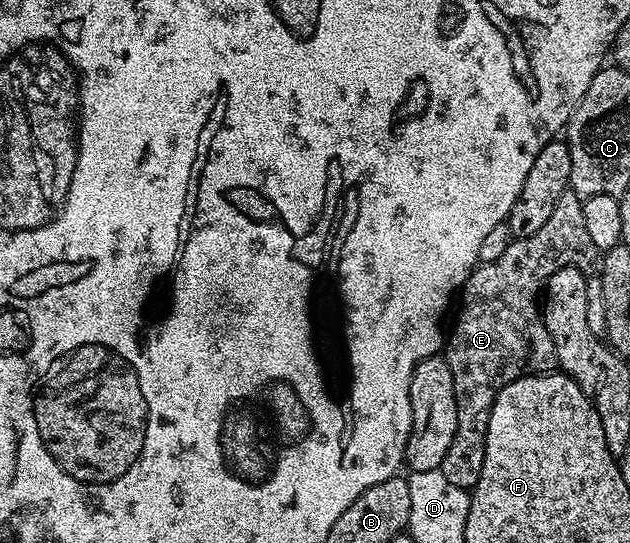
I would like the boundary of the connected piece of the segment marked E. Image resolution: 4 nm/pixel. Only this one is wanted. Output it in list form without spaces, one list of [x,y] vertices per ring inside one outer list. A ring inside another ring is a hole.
[[[564,192],[548,221],[535,234],[513,239],[502,258],[473,268],[458,293],[460,309],[442,344],[442,355],[454,382],[458,430],[454,430],[454,442],[450,442],[450,450],[446,450],[439,467],[454,486],[471,490],[482,474],[488,412],[497,394],[522,376],[548,374],[557,367],[538,301],[555,272],[563,268],[588,270],[597,259],[598,250],[590,242],[582,218],[583,205],[578,194]]]

